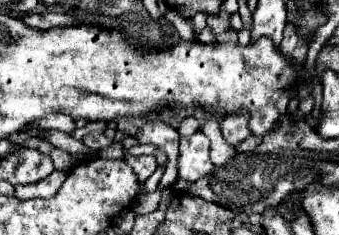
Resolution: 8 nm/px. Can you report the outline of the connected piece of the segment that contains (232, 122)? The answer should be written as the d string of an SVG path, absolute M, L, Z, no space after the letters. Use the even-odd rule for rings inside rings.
M246 112L226 114L226 116L222 118L220 128L222 128L224 140L226 140L230 146L236 146L236 144L240 144L244 138L250 136L248 120L250 120L250 114L246 114Z

